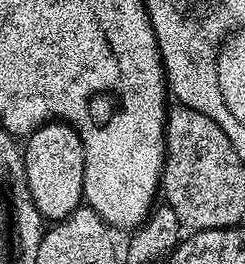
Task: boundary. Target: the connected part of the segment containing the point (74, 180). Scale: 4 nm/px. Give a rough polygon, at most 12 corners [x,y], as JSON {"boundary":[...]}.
{"boundary":[[67,122],[27,135],[24,180],[61,222],[84,202],[84,149]]}

